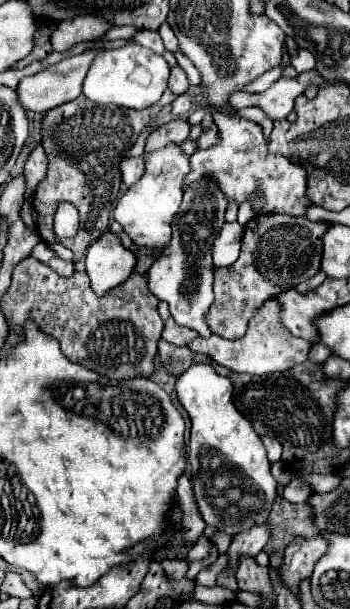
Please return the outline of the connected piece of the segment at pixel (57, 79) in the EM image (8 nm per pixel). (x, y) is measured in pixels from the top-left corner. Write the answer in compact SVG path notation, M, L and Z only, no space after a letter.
M88 49L86 53L82 55L74 55L74 57L68 57L52 67L46 67L44 71L32 75L32 77L24 77L20 81L20 87L18 87L18 97L20 97L20 103L26 111L34 111L34 113L44 113L44 111L50 111L62 103L68 103L68 101L74 101L80 93L82 93L82 83L84 83L84 77L86 77L86 71L90 69L90 63L94 61L94 55L98 55L100 49Z

